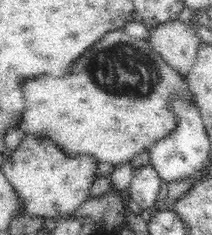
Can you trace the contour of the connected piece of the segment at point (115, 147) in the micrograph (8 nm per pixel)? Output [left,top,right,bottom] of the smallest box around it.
[16,30,196,165]

